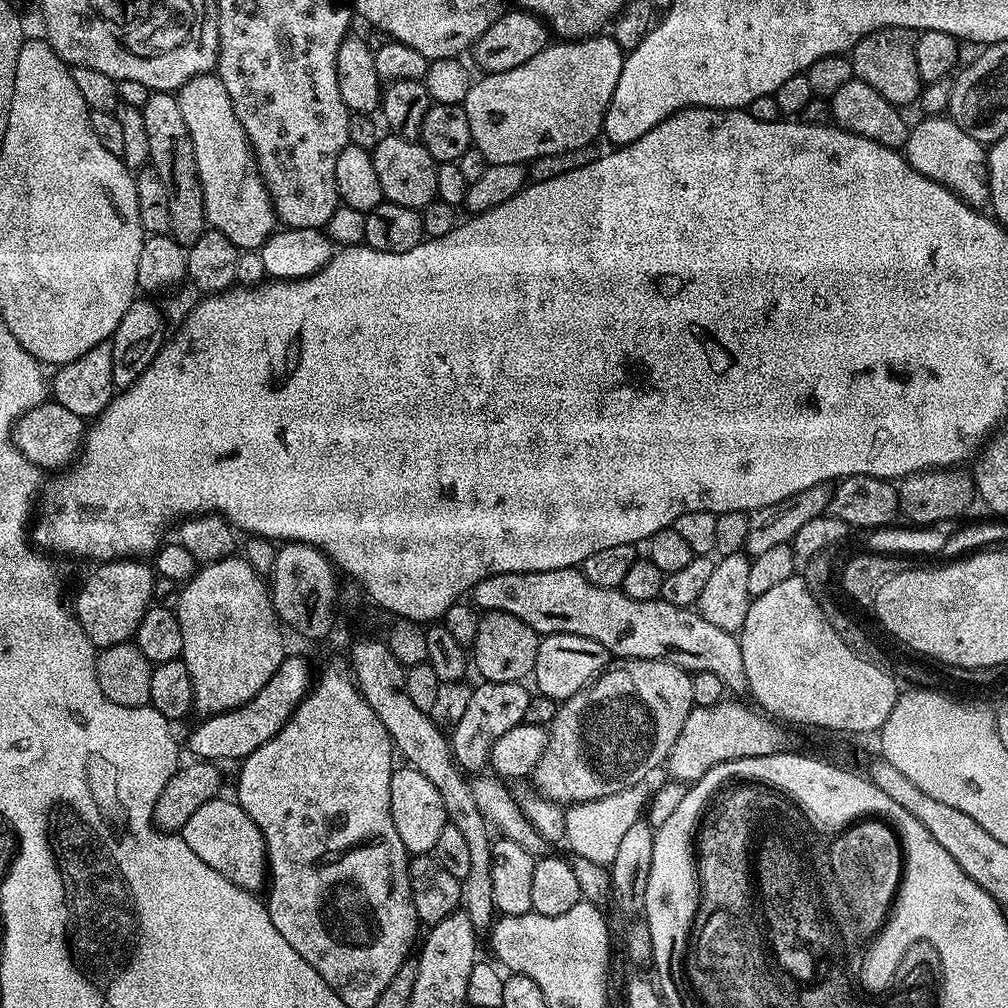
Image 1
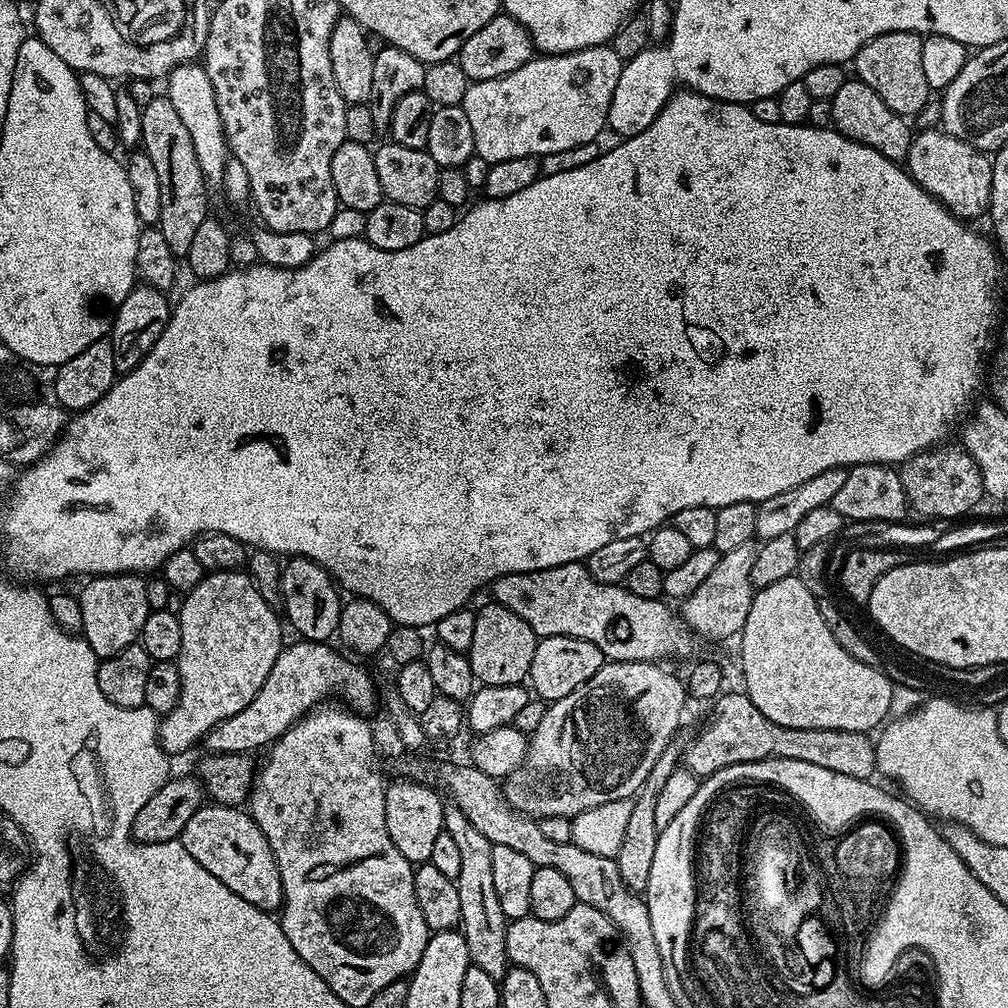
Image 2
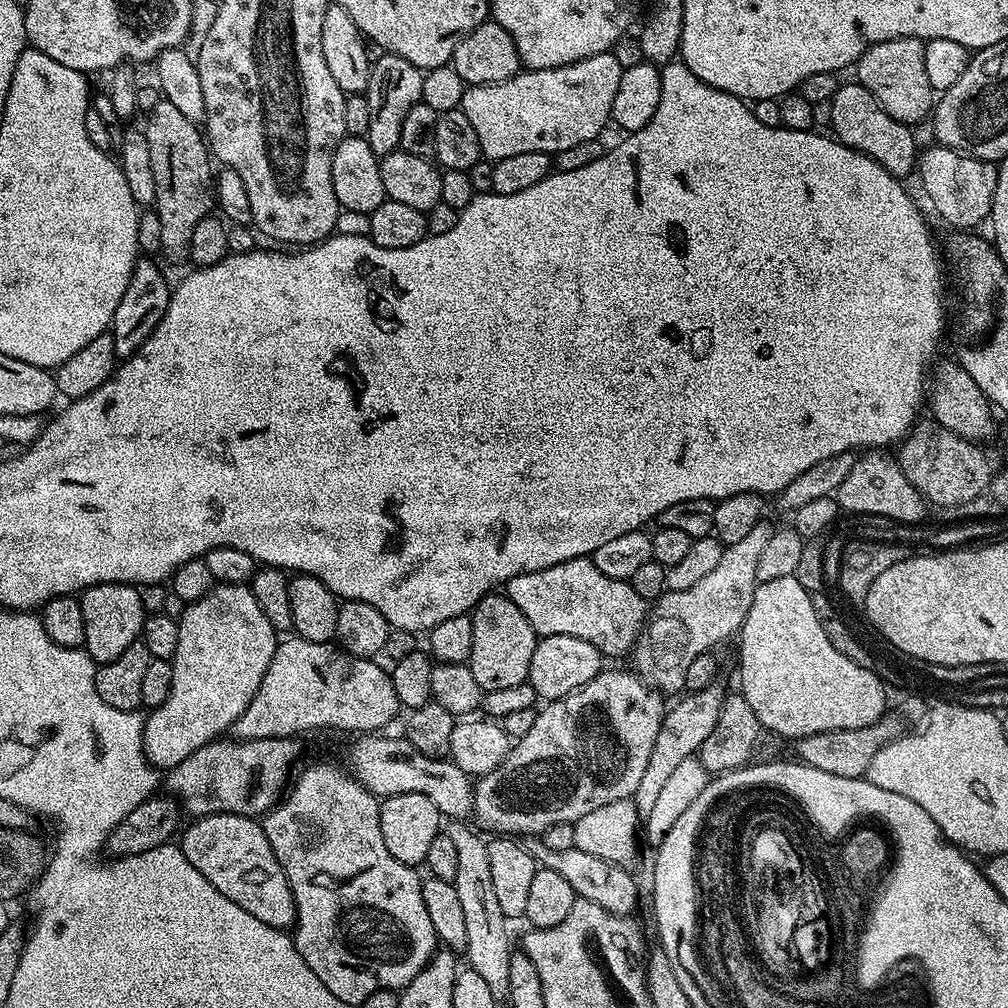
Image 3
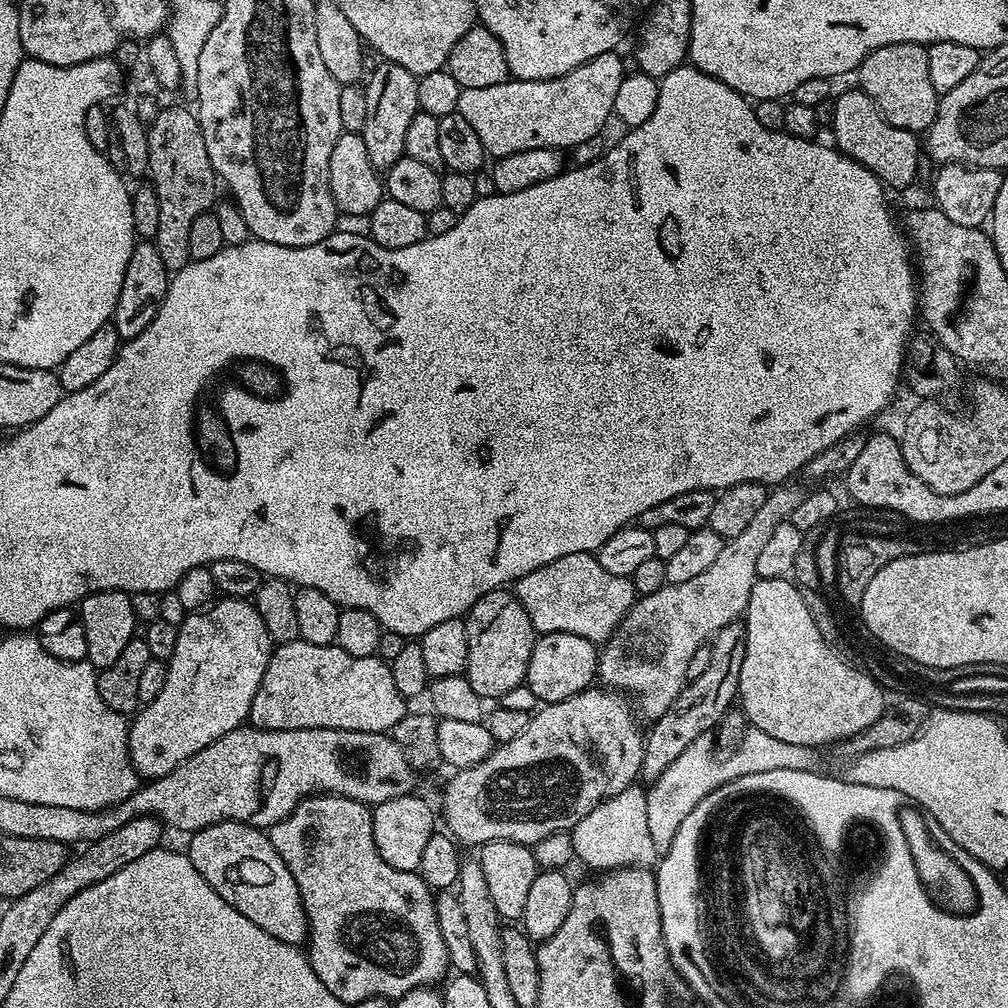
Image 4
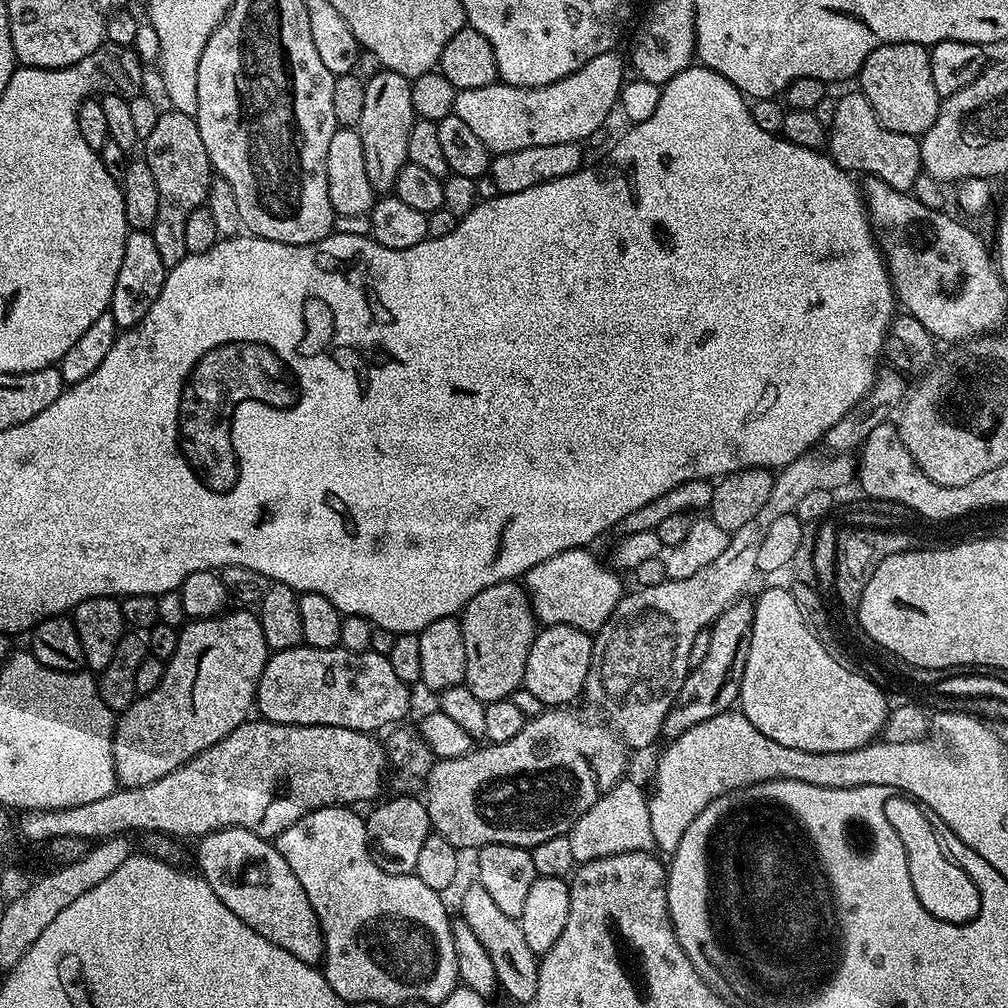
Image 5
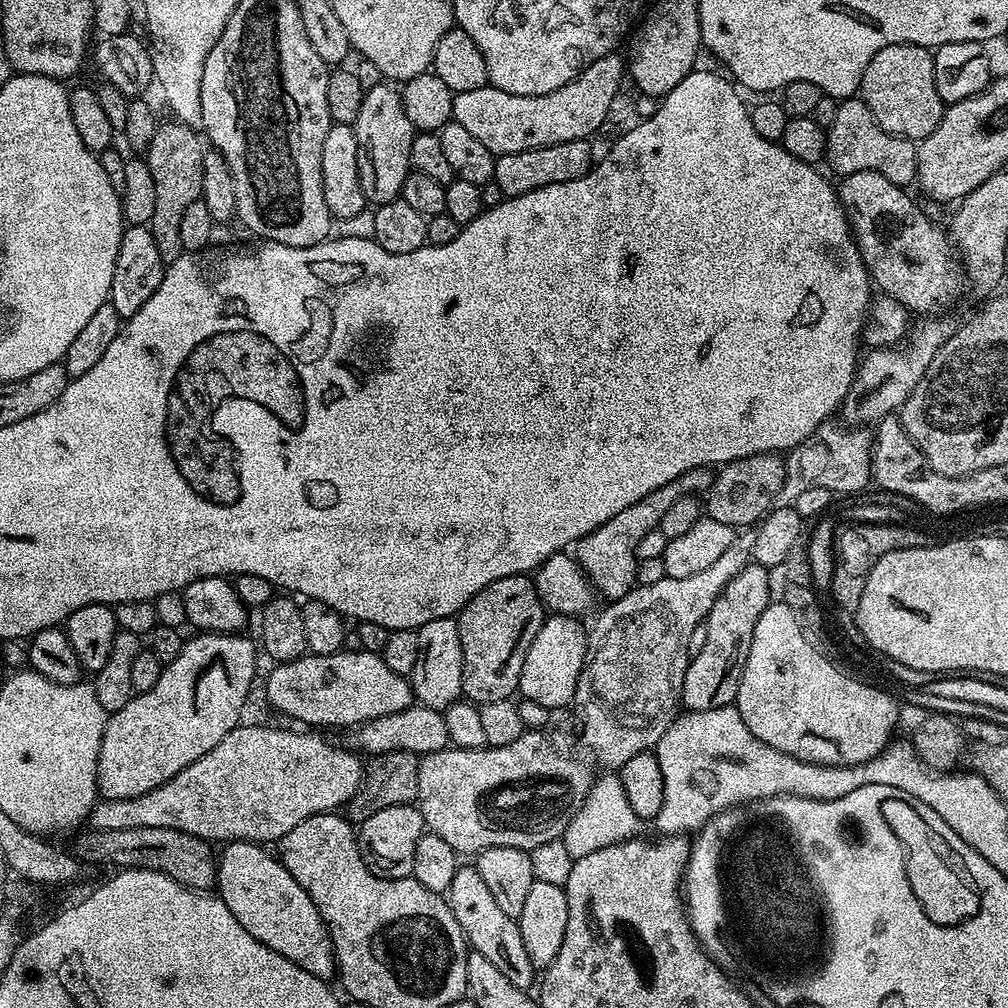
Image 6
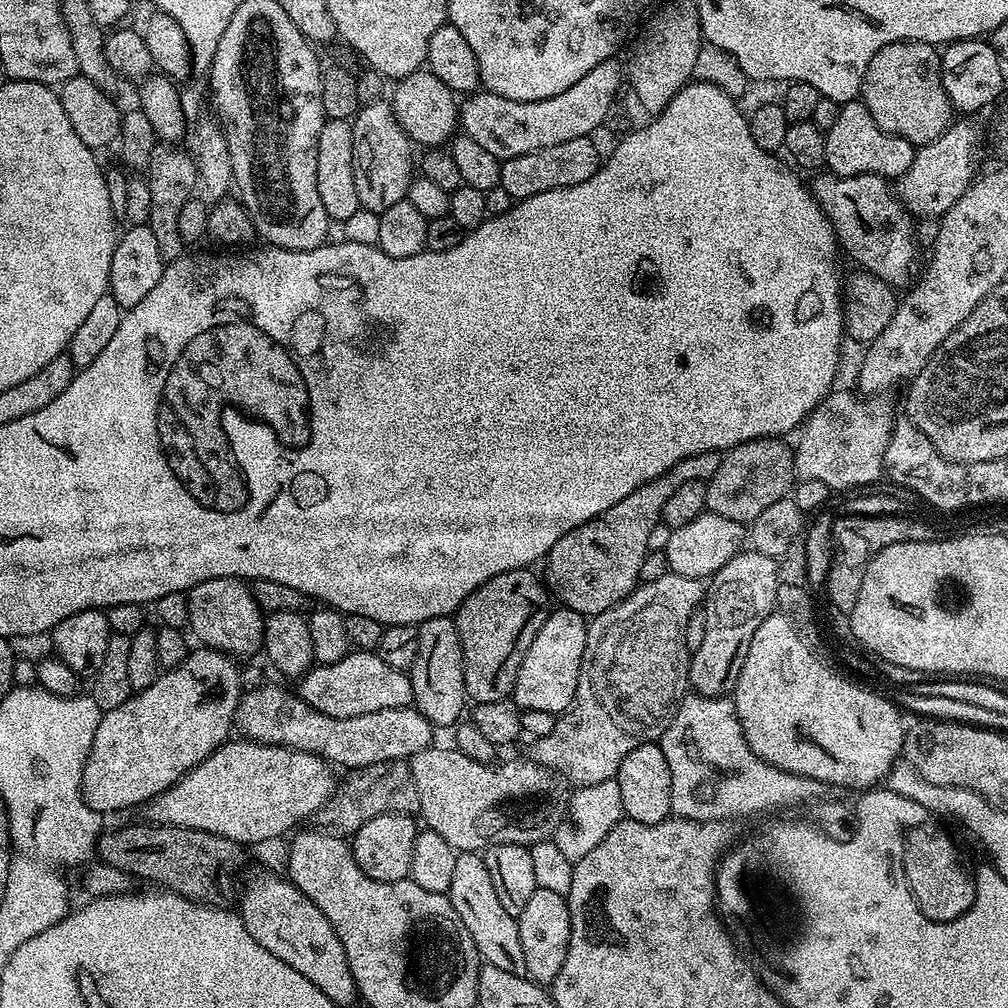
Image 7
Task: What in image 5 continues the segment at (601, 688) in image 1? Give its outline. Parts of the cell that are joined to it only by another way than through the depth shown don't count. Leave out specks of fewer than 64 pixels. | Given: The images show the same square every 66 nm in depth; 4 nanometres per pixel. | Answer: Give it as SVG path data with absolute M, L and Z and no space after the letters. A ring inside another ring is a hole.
M572 706L549 707L539 716L525 719L522 730L515 738L510 738L510 742L485 743L484 748L473 747L472 751L462 758L437 759L426 781L426 793L428 792L426 803L435 835L446 838L446 842L450 842L458 850L465 850L464 848L479 850L488 844L509 844L531 850L534 846L538 846L538 842L546 842L546 838L562 836L571 830L574 822L578 822L578 818L582 818L582 814L586 814L586 810L590 810L590 806L594 806L594 802L602 793L609 792L618 781L625 779L627 772L624 771L628 768L628 755L630 755L628 745L603 719L595 720L594 717L587 716L584 712L575 712L574 709L575 707Z

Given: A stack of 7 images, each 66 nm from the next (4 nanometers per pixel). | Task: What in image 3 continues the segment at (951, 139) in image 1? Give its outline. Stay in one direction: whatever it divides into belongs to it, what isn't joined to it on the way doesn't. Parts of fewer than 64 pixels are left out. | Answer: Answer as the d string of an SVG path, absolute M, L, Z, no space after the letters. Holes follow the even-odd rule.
M944 145L923 149L916 167L920 182L937 214L956 230L972 230L989 219L994 190L997 189L997 165L991 161L974 159Z

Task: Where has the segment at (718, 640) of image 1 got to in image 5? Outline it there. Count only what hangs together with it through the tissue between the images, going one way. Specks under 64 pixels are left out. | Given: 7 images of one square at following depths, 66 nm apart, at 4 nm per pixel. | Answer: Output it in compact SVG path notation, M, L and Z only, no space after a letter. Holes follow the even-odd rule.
M571 548L562 554L554 554L554 558L538 562L538 566L531 568L522 578L524 587L528 589L532 611L536 613L536 619L541 625L569 624L583 632L595 634L607 622L610 614L614 614L620 597L625 595L626 588L620 585L620 580L616 577L619 575L611 567L603 568L590 553L588 548Z

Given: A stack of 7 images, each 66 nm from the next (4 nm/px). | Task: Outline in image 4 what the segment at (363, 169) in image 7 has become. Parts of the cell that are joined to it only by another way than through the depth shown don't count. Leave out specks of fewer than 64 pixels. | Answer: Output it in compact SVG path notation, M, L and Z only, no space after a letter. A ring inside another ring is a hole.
M382 62L378 70L367 77L366 87L366 126L362 133L366 142L366 154L370 154L370 162L378 170L387 170L404 155L406 129L410 126L410 118L420 111L418 102L418 77L410 74L410 70L402 70L402 66Z

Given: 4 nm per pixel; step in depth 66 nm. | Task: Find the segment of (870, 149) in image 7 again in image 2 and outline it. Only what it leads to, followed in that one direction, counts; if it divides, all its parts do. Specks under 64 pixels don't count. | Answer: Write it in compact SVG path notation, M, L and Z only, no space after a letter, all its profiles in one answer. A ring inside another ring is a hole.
M848 78L842 88L834 94L832 100L832 123L837 132L854 142L862 142L862 146L870 146L878 150L878 154L886 154L886 158L897 162L908 159L914 128L905 117L894 114L866 82L858 78Z

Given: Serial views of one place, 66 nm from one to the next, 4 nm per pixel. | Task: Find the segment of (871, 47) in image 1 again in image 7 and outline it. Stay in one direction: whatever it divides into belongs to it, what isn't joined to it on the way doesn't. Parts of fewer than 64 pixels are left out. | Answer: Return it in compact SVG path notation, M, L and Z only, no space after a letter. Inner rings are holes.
M917 40L882 46L866 66L859 99L874 114L874 122L914 146L934 142L953 123L954 109L940 77L940 52Z

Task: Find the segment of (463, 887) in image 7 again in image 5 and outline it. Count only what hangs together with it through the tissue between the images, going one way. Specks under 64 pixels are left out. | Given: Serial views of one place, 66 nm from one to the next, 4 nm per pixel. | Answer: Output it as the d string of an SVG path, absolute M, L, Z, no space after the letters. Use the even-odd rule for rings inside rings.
M472 882L461 894L458 916L466 922L466 926L470 926L470 930L474 930L478 942L482 942L482 946L490 954L490 962L494 962L496 978L502 992L520 1004L531 1005L538 990L540 965L537 953L530 950L530 945L522 934L520 921L502 914L502 909L490 899L490 893L478 882Z

